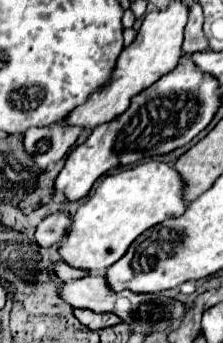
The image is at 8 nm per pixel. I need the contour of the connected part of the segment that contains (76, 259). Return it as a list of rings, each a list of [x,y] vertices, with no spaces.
[[[145,161],[131,169],[107,175],[95,193],[75,211],[73,221],[67,227],[67,235],[59,243],[61,261],[87,273],[103,273],[125,255],[129,245],[143,231],[163,223],[165,219],[183,215],[187,203],[181,195],[181,183],[179,173],[161,161]]]

